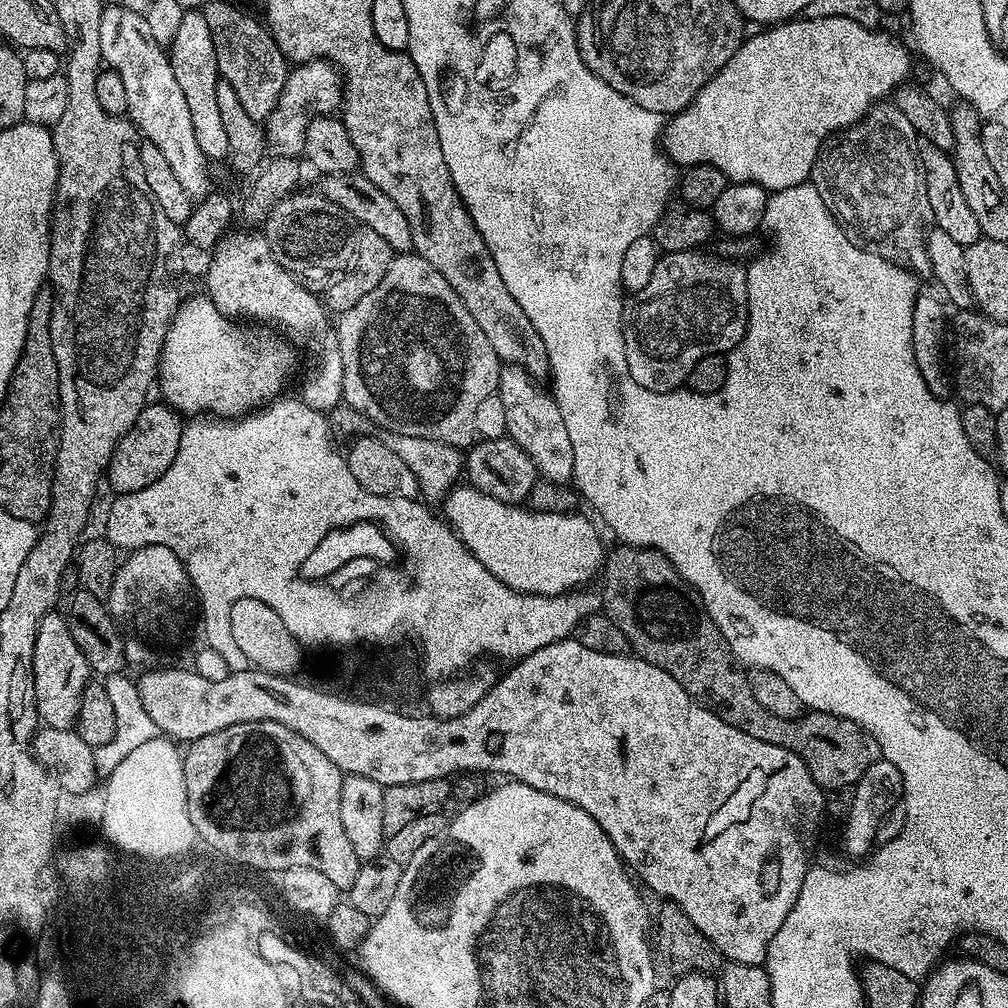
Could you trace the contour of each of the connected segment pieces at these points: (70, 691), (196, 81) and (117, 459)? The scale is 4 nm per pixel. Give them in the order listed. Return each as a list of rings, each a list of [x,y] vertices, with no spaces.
[[[56,610],[46,613],[42,622],[38,622],[38,634],[34,638],[32,677],[36,695],[36,714],[49,728],[72,728],[78,718],[78,706],[82,702],[84,688],[90,683],[90,669],[82,650],[78,650],[78,642],[74,642],[74,634],[70,634],[67,619],[58,613]]]
[[[185,11],[179,23],[178,34],[167,53],[172,63],[174,78],[178,78],[178,86],[186,98],[186,106],[190,110],[190,122],[194,122],[194,138],[209,161],[223,161],[228,154],[226,146],[226,130],[222,126],[222,117],[218,110],[218,82],[220,71],[214,54],[214,38],[210,38],[210,26],[206,22],[203,11]]]
[[[149,402],[138,414],[138,422],[126,430],[126,434],[114,446],[114,454],[108,460],[106,484],[113,488],[113,493],[130,494],[138,490],[146,490],[166,470],[170,470],[170,462],[174,462],[174,454],[178,454],[178,446],[182,442],[182,430],[185,421],[181,413],[169,408],[163,402]]]

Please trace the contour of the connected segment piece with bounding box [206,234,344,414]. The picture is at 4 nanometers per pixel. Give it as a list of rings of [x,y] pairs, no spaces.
[[[225,234],[210,253],[208,264],[208,299],[229,318],[249,316],[252,320],[269,320],[277,324],[296,344],[305,344],[316,355],[316,369],[304,380],[298,392],[304,404],[325,414],[341,407],[342,354],[336,345],[336,329],[325,305],[315,291],[300,283],[274,258],[270,242],[263,234],[232,236]]]

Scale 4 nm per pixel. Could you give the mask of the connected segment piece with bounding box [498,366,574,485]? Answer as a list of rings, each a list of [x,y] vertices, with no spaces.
[[[501,367],[498,394],[506,413],[506,436],[530,454],[530,462],[534,462],[539,479],[567,485],[574,470],[574,448],[570,446],[570,434],[555,399],[540,387],[523,368]]]

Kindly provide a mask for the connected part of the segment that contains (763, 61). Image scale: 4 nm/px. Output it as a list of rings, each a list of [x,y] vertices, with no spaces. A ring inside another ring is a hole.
[[[793,18],[765,27],[763,30],[757,31],[760,32],[757,36],[749,35],[734,54],[734,58],[730,58],[730,62],[726,62],[726,66],[722,66],[722,70],[718,70],[718,74],[714,74],[714,78],[710,78],[710,82],[706,82],[706,86],[702,86],[699,94],[681,112],[675,113],[665,123],[662,133],[664,155],[677,166],[709,164],[722,170],[722,174],[728,177],[729,181],[738,184],[757,184],[767,188],[769,193],[786,190],[786,186],[798,186],[805,183],[812,175],[816,156],[825,140],[829,136],[857,124],[874,105],[891,97],[896,89],[909,79],[908,71],[912,68],[912,60],[908,57],[907,50],[894,37],[887,36],[886,33],[880,31],[876,28],[862,26],[850,18],[814,18],[813,20]]]

